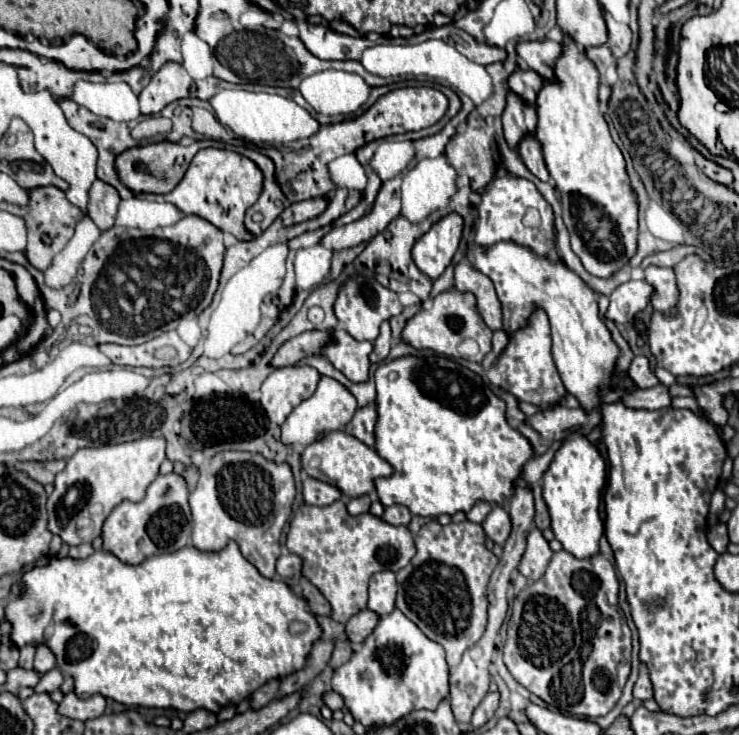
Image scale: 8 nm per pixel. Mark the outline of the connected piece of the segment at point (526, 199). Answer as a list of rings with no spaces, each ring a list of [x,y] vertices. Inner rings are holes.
[[[512,175],[496,177],[492,183],[488,183],[486,189],[482,189],[480,195],[482,195],[482,203],[476,207],[478,221],[476,221],[476,231],[474,231],[476,245],[492,247],[494,243],[500,243],[500,241],[512,241],[512,243],[528,247],[530,251],[534,251],[540,257],[550,255],[554,241],[556,241],[552,207],[546,203],[546,199],[540,195],[540,191],[530,181],[518,179]],[[532,207],[538,209],[542,215],[542,229],[534,229],[534,227],[524,225],[524,215]]]

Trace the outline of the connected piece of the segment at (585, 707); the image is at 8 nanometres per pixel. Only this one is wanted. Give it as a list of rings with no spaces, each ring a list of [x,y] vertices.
[[[562,549],[554,553],[544,577],[514,599],[504,663],[520,685],[560,713],[606,715],[630,675],[630,653],[632,633],[618,607],[618,579],[602,555],[576,559]]]

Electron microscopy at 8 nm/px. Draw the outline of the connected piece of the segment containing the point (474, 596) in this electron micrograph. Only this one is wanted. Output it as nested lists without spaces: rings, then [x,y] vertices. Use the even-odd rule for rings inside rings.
[[[438,521],[426,523],[414,537],[416,555],[396,573],[398,597],[396,607],[418,625],[418,629],[446,649],[450,669],[460,663],[462,653],[478,643],[486,629],[488,579],[498,559],[484,545],[482,525],[462,521],[442,527]]]

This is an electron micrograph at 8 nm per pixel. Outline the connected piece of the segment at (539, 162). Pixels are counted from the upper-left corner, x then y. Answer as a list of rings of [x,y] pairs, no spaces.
[[[532,135],[524,137],[518,145],[518,155],[524,161],[524,165],[530,169],[530,173],[534,173],[540,181],[550,181],[548,169],[544,165],[542,149],[540,149],[540,143],[536,141],[536,137],[532,137]]]

